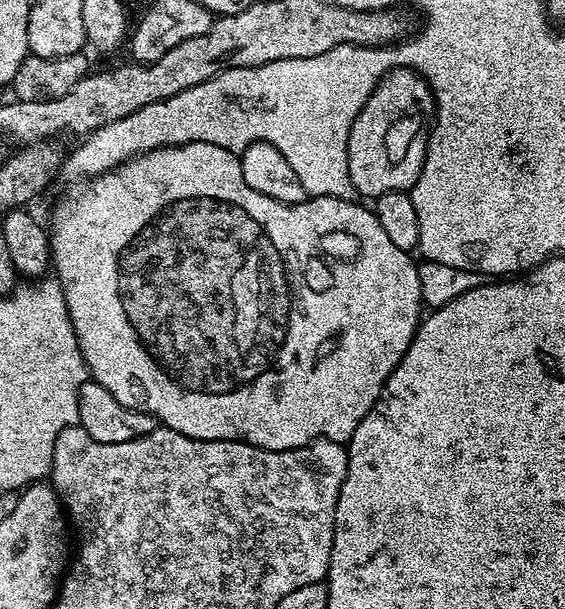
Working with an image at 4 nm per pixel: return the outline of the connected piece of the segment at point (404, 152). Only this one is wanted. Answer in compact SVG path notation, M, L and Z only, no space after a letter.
M392 69L374 87L370 99L358 111L349 135L349 177L361 198L375 199L383 193L411 190L424 166L428 150L428 130L434 120L436 101L428 82L415 69Z

